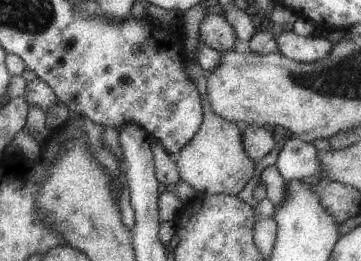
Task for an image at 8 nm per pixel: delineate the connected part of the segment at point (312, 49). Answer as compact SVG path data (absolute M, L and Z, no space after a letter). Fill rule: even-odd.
M282 31L275 38L275 42L279 53L300 63L323 60L329 54L332 46L331 42L325 38L314 34L297 36L293 31Z

